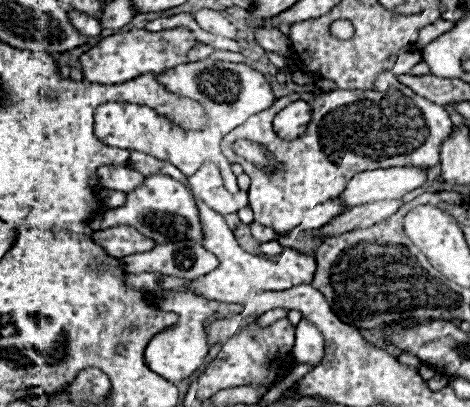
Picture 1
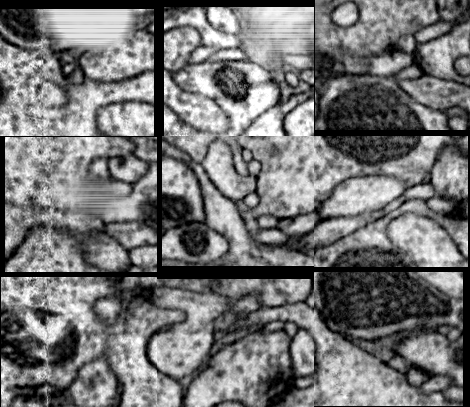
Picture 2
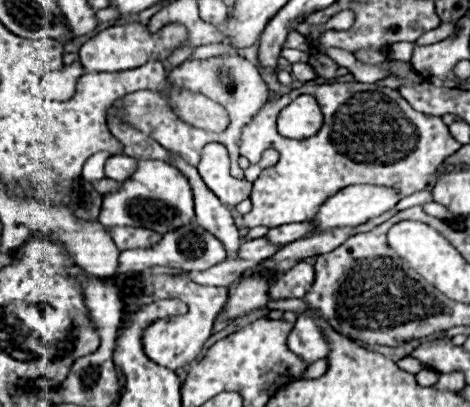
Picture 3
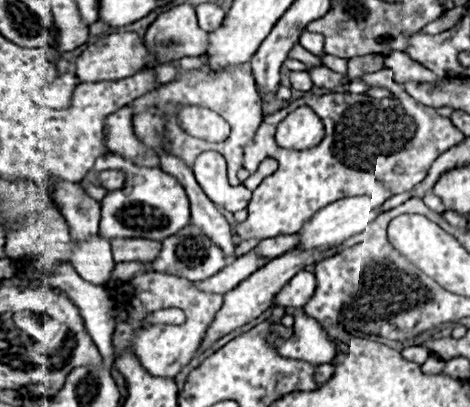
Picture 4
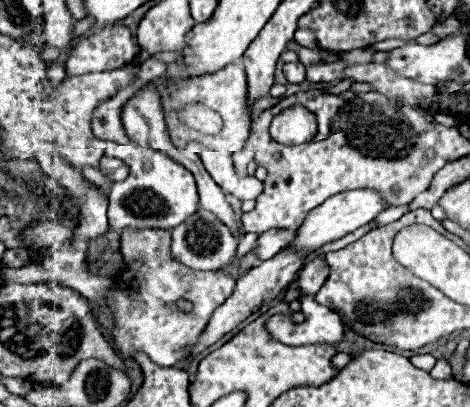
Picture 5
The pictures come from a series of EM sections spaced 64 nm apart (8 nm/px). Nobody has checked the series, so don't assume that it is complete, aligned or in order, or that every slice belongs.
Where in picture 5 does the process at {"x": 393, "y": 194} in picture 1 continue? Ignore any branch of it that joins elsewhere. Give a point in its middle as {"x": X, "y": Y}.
{"x": 340, "y": 215}

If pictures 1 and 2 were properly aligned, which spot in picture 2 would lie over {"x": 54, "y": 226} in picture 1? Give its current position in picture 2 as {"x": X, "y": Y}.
{"x": 64, "y": 217}

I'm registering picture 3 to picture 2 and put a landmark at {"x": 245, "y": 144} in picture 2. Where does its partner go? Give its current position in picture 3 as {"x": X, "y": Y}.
{"x": 240, "y": 150}

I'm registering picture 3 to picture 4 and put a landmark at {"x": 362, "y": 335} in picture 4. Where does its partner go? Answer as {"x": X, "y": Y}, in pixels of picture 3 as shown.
{"x": 360, "y": 344}

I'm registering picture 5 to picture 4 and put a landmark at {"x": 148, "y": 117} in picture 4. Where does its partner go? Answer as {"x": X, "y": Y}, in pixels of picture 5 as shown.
{"x": 142, "y": 110}

